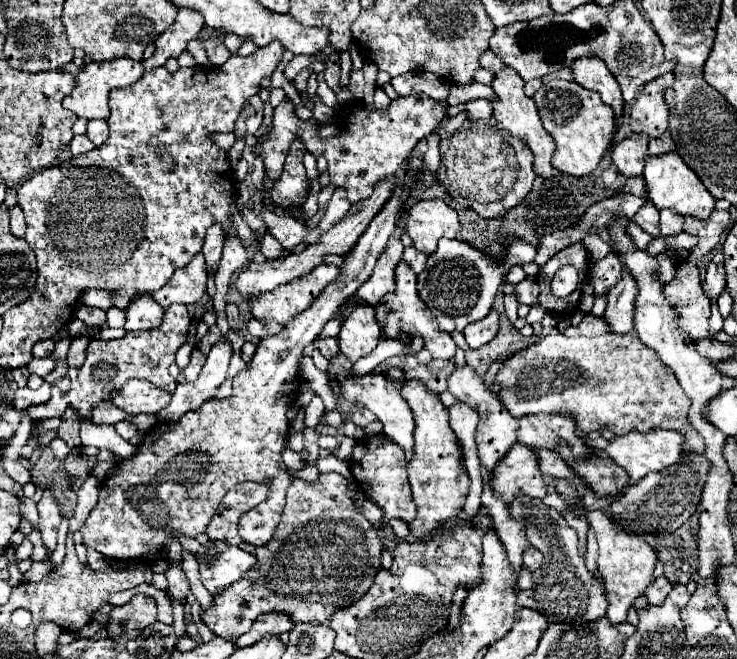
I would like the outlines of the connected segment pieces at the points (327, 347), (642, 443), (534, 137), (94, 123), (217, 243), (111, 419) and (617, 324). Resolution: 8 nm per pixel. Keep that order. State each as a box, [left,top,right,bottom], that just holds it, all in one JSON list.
[[313,336,339,360],[605,428,685,482],[491,68,559,178],[87,120,109,146],[203,228,225,272],[91,401,131,425],[605,268,637,334]]

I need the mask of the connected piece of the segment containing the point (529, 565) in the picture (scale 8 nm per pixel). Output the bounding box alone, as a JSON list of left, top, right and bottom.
[523,548,543,572]

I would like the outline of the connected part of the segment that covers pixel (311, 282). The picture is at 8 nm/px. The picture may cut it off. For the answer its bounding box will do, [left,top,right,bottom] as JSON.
[249,264,339,324]

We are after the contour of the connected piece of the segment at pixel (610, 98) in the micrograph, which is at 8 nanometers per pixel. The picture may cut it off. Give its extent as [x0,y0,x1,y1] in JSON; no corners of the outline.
[571,58,625,118]

